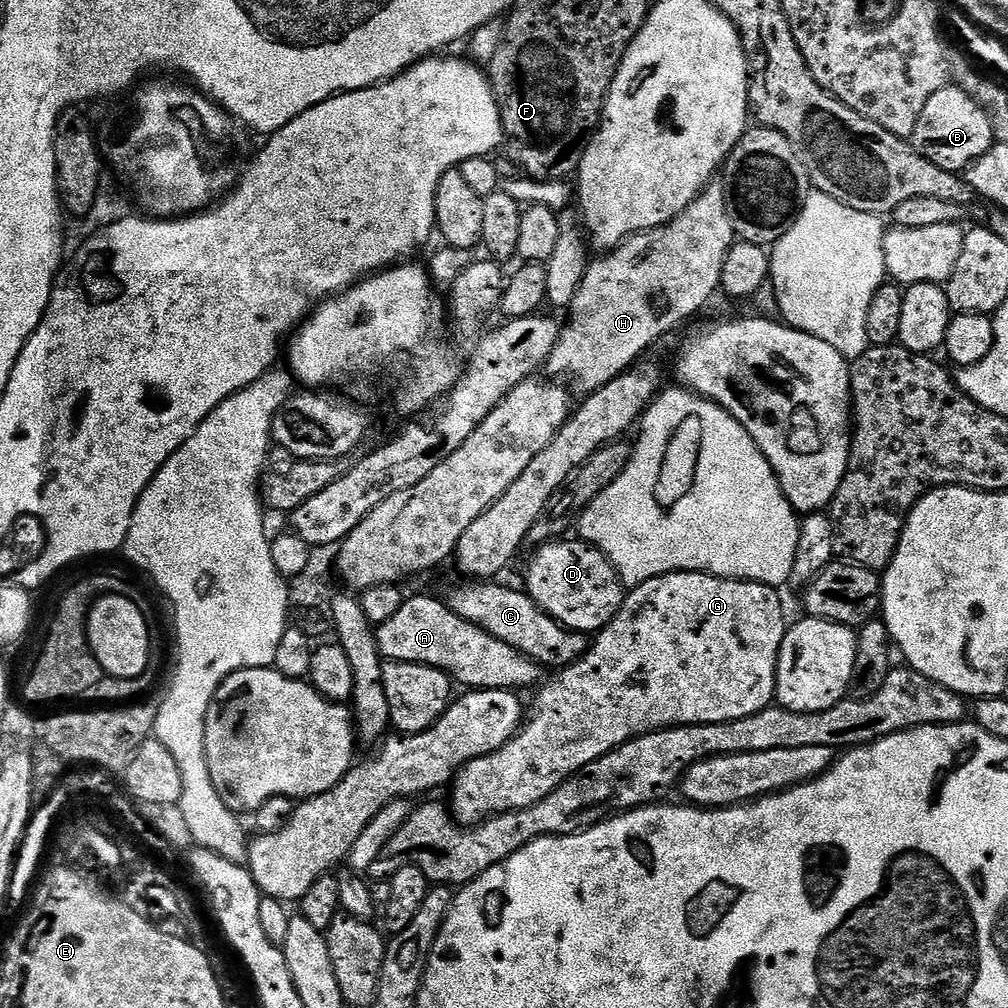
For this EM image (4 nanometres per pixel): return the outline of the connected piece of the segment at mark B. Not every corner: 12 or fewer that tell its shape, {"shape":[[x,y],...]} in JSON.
{"shape":[[949,86],[926,102],[910,143],[960,174],[992,149],[986,112]]}

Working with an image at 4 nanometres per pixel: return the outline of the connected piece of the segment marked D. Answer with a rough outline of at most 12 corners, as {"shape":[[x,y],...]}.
{"shape":[[597,548],[535,549],[528,597],[572,632],[618,614],[620,575]]}

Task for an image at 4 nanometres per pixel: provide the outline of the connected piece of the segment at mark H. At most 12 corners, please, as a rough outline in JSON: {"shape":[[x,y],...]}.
{"shape":[[724,185],[589,263],[549,377],[596,392],[720,288]]}

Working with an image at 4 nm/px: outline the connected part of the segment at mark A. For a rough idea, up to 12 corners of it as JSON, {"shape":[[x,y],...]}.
{"shape":[[409,595],[377,627],[385,661],[448,673],[457,685],[521,690],[541,665]]}

